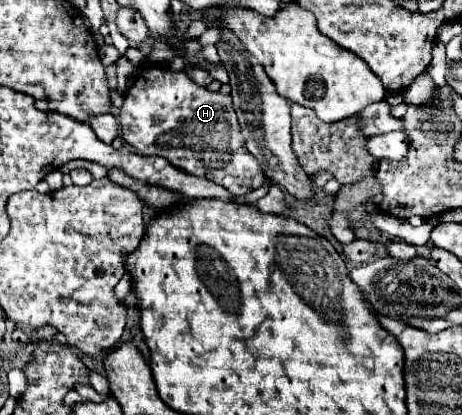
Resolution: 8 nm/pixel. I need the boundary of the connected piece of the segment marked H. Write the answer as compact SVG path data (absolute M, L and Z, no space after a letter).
M158 64L142 66L134 76L136 84L128 88L118 114L122 138L132 148L146 156L162 156L176 168L218 182L236 198L266 182L256 158L244 148L230 94L212 92L208 86L196 84L186 70L170 70Z

